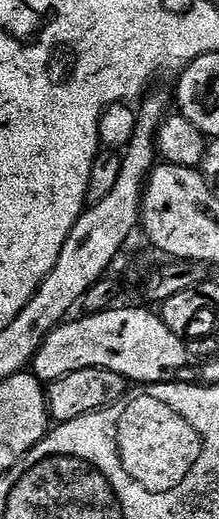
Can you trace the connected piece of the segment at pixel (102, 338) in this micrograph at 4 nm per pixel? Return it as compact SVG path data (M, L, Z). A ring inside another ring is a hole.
M114 306L106 312L85 314L82 315L82 320L70 319L68 322L62 322L55 330L51 330L43 346L39 346L39 350L33 355L32 375L42 382L52 382L67 374L75 374L75 370L102 368L103 370L115 370L115 374L124 376L134 385L141 384L137 386L164 384L180 377L177 375L189 364L189 348L185 345L188 343L182 337L177 336L175 330L171 330L171 326L167 326L167 322L163 322L163 318L152 307L121 307Z

